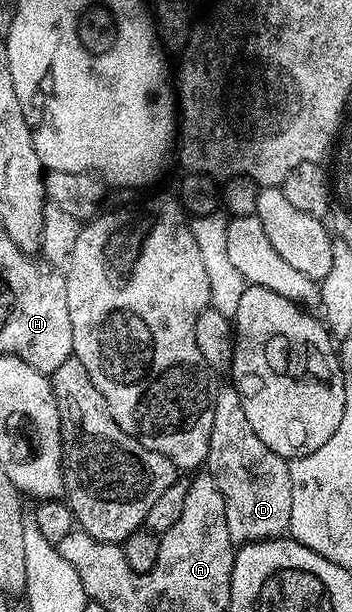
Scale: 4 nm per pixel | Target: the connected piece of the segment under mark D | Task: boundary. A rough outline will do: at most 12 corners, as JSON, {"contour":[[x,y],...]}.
{"contour":[[216,391],[208,473],[234,544],[280,538],[289,462]]}

